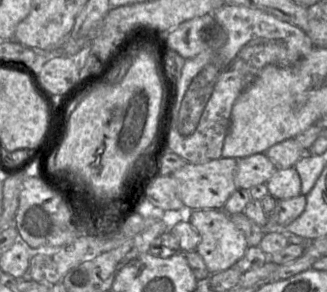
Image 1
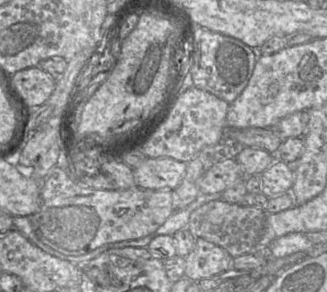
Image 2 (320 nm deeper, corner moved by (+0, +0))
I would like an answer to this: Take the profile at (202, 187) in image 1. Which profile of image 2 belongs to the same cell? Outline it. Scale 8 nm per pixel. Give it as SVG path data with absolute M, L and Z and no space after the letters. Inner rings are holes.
M170 157L146 158L133 169L136 187L147 190L174 190L183 180L187 163Z

